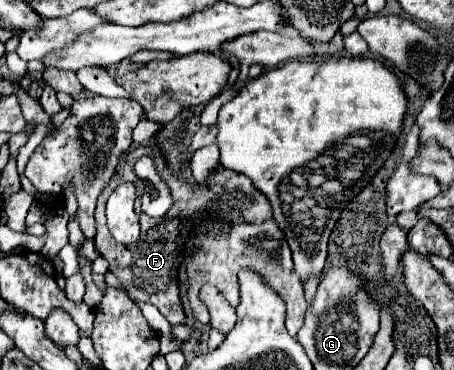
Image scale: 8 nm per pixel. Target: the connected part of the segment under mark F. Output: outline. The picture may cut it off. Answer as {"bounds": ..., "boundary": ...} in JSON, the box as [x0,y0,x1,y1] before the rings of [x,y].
{"bounds":[94,147,272,325],"boundary":[[[142,147],[132,149],[126,155],[126,161],[120,163],[112,181],[106,185],[106,189],[98,197],[98,205],[96,205],[96,229],[98,229],[98,233],[94,237],[94,245],[96,245],[98,253],[110,263],[110,271],[126,287],[126,293],[130,295],[130,299],[152,303],[170,321],[170,325],[180,325],[180,323],[184,323],[186,317],[184,317],[184,309],[182,309],[182,303],[178,297],[178,285],[176,285],[178,283],[178,271],[176,269],[186,259],[184,243],[188,241],[188,233],[192,229],[198,233],[200,229],[204,229],[210,223],[220,223],[220,225],[230,225],[232,221],[262,223],[262,221],[272,217],[272,207],[270,207],[268,199],[256,187],[252,187],[252,181],[240,173],[234,173],[234,171],[220,167],[210,177],[208,183],[186,185],[186,183],[178,181],[172,175],[172,171],[168,171],[168,167],[166,167],[166,181],[168,181],[168,187],[172,189],[172,195],[174,195],[174,207],[170,209],[170,213],[166,213],[160,219],[151,218],[152,233],[140,235],[140,239],[136,243],[120,245],[112,239],[112,235],[106,227],[104,209],[106,209],[108,193],[112,189],[116,189],[120,183],[136,183],[136,175],[134,175],[132,167],[142,155],[152,155],[152,159],[160,167],[160,161],[164,161],[164,153],[156,147],[148,147],[148,151],[150,153],[142,153]]]}

